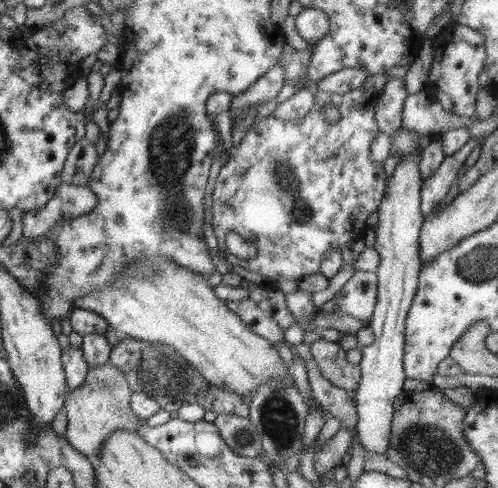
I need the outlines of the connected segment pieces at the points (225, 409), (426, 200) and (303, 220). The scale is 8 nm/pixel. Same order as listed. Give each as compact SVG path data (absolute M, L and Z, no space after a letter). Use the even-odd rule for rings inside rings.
M120 336L116 346L111 349L108 362L125 374L132 392L146 393L168 412L176 412L185 404L196 403L218 415L230 413L240 418L249 418L249 404L244 403L242 397L230 389L211 385L171 346Z
M471 137L467 143L460 147L454 154L445 156L438 170L432 176L425 178L420 189L421 211L425 218L433 214L434 208L445 200L453 185L454 178L463 168L464 161L470 153L478 146L479 137Z
M362 86L358 89L348 91L346 94L336 94L335 92L322 92L321 90L316 91L314 94L315 101L312 105L311 110L302 118L302 124L286 124L286 121L276 119L274 114L262 118L257 121L256 116L253 124L250 126L246 135L242 138L242 141L234 147L231 146L230 153L226 154L229 156L226 164L221 166L219 176L216 178L213 191L213 209L212 209L212 230L216 235L219 249L224 253L224 260L229 266L242 266L250 272L258 272L262 274L263 282L262 285L267 289L270 287L278 287L281 278L289 278L290 280L299 280L302 274L319 274L322 272L322 263L324 262L324 256L328 250L341 250L344 248L350 240L360 239L368 228L366 220L368 216L373 212L377 212L379 209L382 198L384 198L385 190L387 189L386 184L386 173L384 173L384 167L382 164L376 164L371 160L371 144L374 137L380 132L380 128L375 120L376 103L380 96L380 90L375 88L367 90ZM329 104L336 104L341 109L341 121L336 124L330 124L326 122L326 118L322 116L322 111L329 106ZM228 232L237 232L250 244L256 246L258 254L252 258L252 260L240 260L236 258L228 251L225 245L225 234Z

